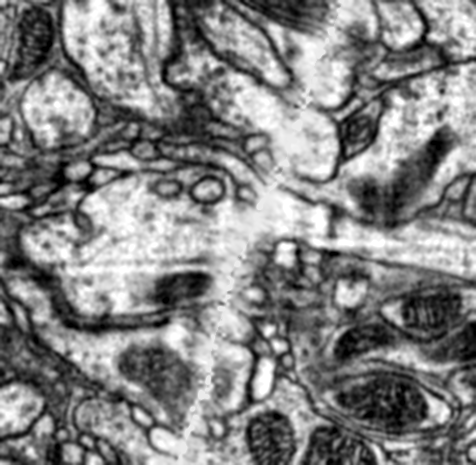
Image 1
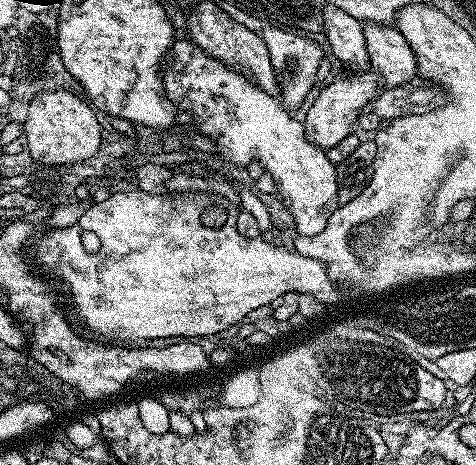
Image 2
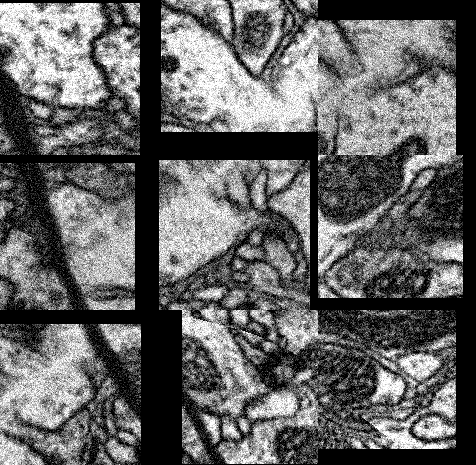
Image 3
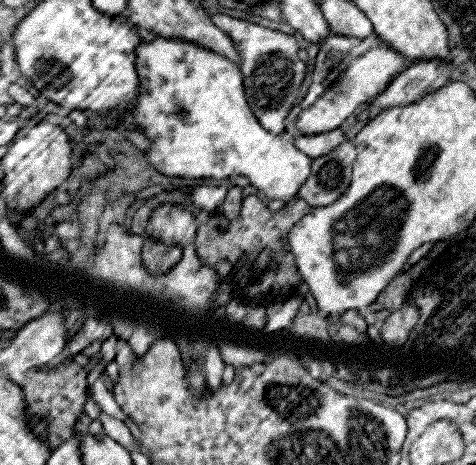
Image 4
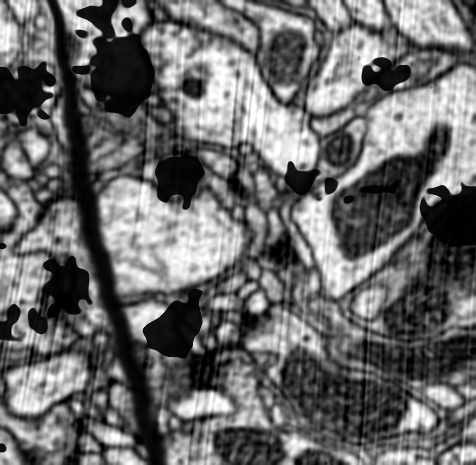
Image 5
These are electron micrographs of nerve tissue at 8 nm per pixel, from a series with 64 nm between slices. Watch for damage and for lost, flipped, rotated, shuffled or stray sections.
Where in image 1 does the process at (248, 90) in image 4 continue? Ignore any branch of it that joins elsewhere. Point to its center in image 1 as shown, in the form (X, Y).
(301, 51)

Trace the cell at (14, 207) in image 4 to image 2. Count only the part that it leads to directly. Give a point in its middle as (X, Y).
(62, 131)

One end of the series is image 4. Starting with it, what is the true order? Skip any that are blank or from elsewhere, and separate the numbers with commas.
4, 5, 3, 2, 1

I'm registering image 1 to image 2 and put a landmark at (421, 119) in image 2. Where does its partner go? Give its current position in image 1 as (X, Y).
(425, 79)

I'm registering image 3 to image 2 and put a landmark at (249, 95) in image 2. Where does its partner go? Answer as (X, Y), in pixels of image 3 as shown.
(212, 51)

